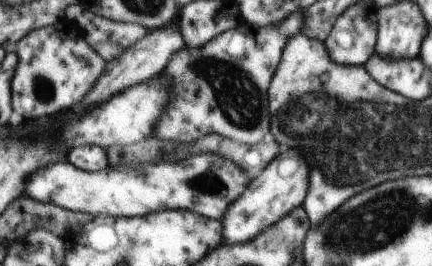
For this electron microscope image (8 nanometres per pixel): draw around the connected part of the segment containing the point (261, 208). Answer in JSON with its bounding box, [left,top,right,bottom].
[224,151,310,245]

